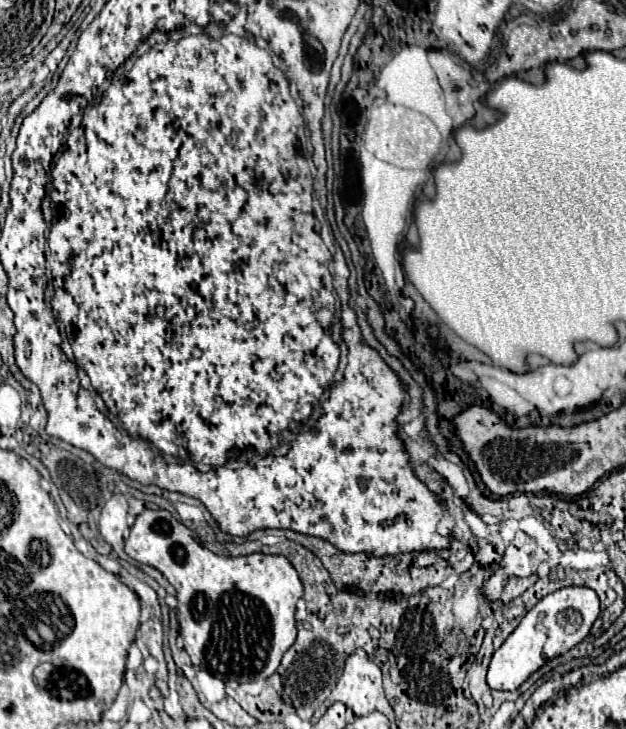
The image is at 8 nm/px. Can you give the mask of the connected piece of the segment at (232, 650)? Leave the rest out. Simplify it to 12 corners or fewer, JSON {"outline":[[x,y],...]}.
{"outline":[[164,509],[126,553],[176,589],[192,665],[276,673],[296,641],[298,571],[220,557]]}

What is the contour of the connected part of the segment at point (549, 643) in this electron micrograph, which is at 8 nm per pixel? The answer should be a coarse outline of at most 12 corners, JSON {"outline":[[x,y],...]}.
{"outline":[[590,587],[542,597],[494,651],[490,689],[516,691],[584,641]]}

